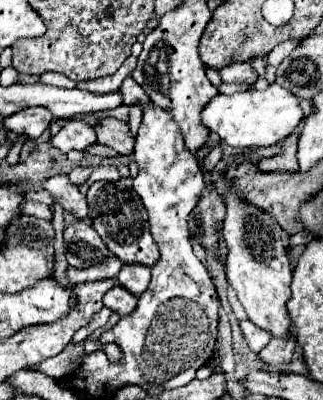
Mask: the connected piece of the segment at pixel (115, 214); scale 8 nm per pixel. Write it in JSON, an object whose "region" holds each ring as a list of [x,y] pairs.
{"region":[[[97,181],[87,191],[87,205],[91,205],[91,225],[107,245],[111,253],[115,253],[123,263],[143,263],[151,267],[159,259],[159,251],[155,241],[151,239],[147,225],[147,211],[139,199],[139,195],[129,189],[119,189],[117,183]]]}

